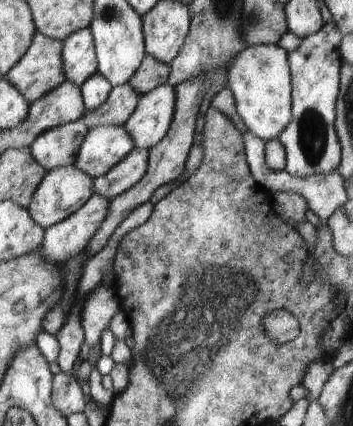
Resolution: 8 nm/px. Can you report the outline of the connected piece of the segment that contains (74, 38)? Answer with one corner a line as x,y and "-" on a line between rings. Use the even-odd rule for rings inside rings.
90,29
77,31
63,41
62,69
66,82
74,83
78,87
97,72
94,39

